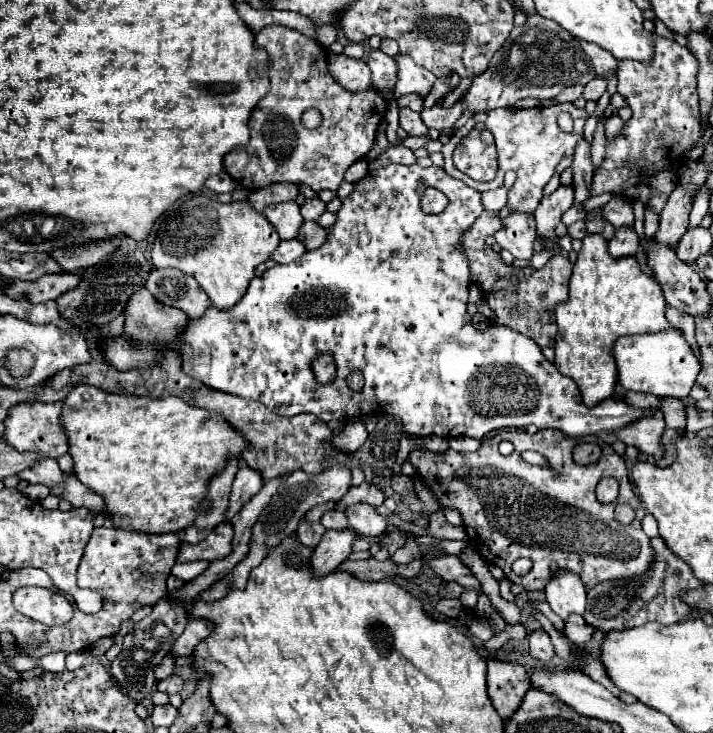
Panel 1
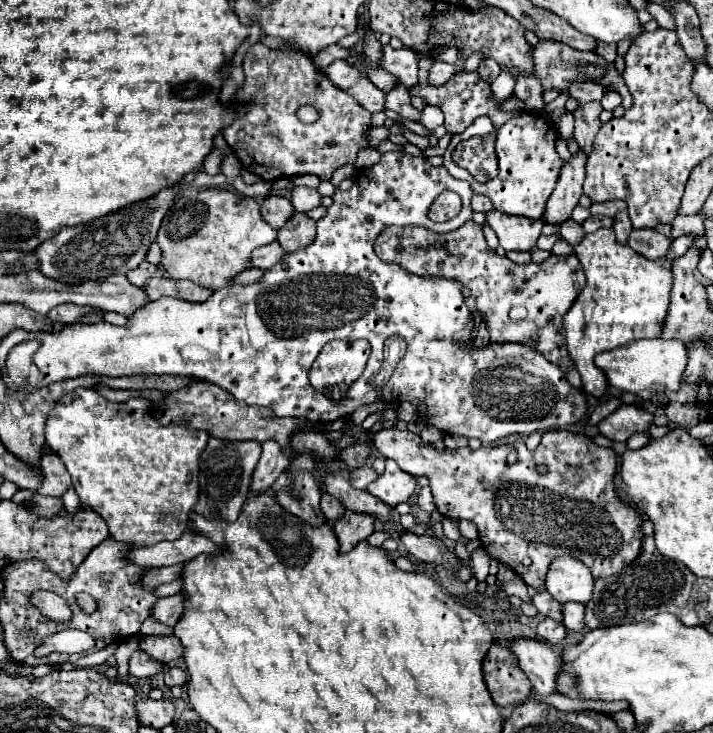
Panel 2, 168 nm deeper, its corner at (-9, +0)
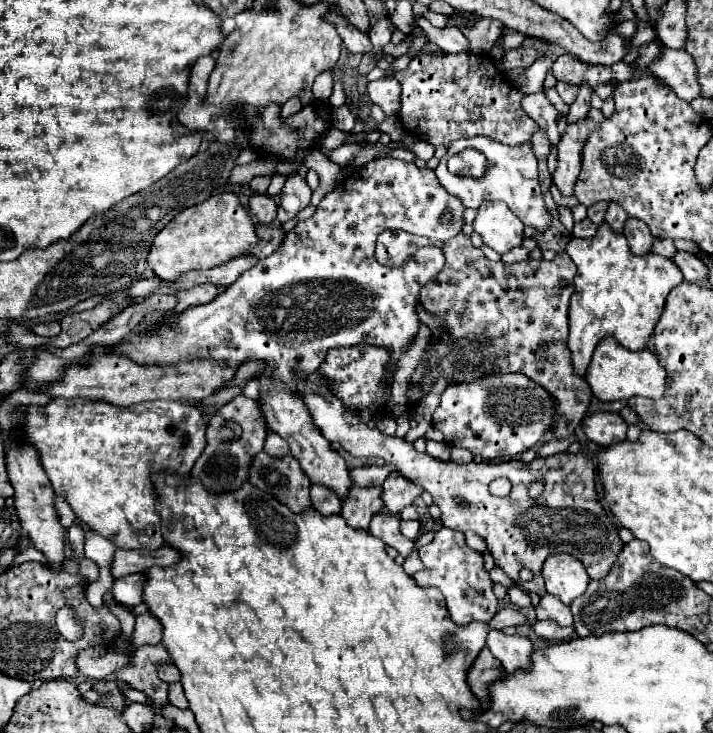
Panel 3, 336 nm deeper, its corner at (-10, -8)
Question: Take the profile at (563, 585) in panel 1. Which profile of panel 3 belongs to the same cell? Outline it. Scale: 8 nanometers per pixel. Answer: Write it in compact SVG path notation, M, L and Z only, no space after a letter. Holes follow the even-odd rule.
M555 552L547 556L543 564L543 578L547 592L559 596L561 602L567 606L573 598L581 596L589 584L585 566L575 556L565 552Z

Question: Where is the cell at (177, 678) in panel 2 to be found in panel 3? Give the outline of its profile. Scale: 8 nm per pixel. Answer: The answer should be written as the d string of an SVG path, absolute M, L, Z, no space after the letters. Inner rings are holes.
M161 664L157 670L159 678L165 682L177 682L179 680L179 670L173 664Z

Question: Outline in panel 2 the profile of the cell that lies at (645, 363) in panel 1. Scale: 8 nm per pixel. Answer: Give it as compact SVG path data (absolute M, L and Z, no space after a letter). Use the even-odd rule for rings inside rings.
M634 340L628 342L620 348L602 352L594 358L596 366L602 368L608 376L610 386L622 390L622 392L632 392L638 394L642 390L652 390L652 392L664 392L664 390L680 390L684 370L688 364L688 350L680 340Z

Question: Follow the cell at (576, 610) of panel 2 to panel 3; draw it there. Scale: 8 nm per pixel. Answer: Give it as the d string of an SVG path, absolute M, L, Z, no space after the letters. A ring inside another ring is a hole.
M545 594L541 598L541 602L535 606L535 614L537 614L537 620L557 620L557 624L561 624L561 626L573 624L569 606L565 606L553 594Z

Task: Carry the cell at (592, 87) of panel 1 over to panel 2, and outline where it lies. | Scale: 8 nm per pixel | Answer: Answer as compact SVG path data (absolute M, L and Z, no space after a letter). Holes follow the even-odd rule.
M582 82L582 84L572 84L568 88L570 96L576 98L578 102L592 102L592 100L600 100L604 96L604 88L600 84L594 82Z

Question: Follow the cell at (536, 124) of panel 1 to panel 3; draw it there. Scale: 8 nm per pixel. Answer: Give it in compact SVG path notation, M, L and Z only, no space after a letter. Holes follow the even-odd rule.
M483 136L455 140L455 144L451 144L447 148L447 154L439 160L439 166L435 168L435 174L441 182L441 186L449 194L457 196L465 208L479 208L479 204L485 200L503 200L525 226L533 226L537 232L545 232L551 226L551 214L545 208L537 172L539 172L537 160L535 160L535 154L531 152L529 142L523 146L507 146L507 144L495 144L493 140L487 140ZM465 148L479 150L487 158L487 170L481 178L461 178L447 170L447 160Z

